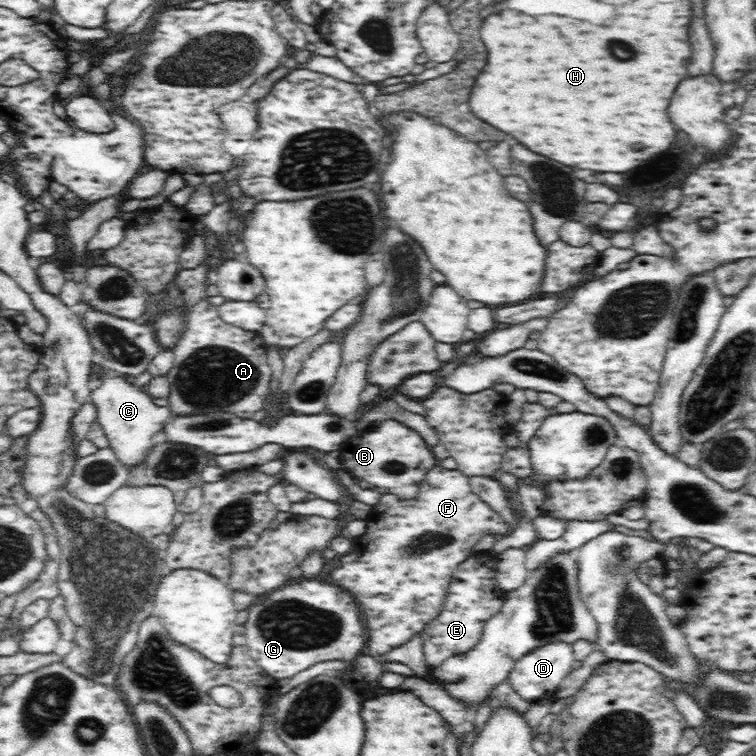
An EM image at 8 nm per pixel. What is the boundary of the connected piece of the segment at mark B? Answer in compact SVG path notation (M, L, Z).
M394 420L382 422L376 427L370 428L368 432L361 432L360 434L346 439L340 448L340 464L341 468L346 470L357 482L366 482L366 488L378 491L380 494L393 494L398 498L416 498L416 482L424 476L424 470L430 470L436 464L436 458L428 444L422 440L422 436L400 424Z

